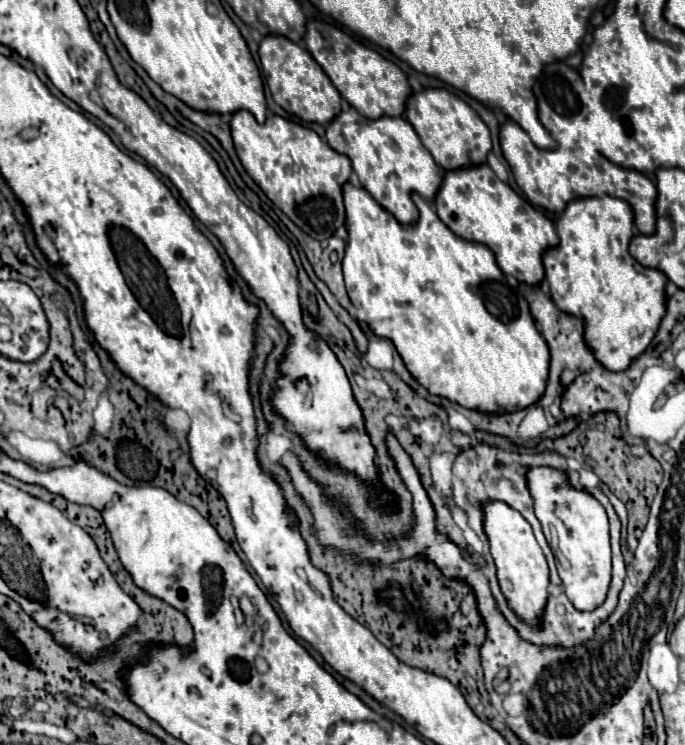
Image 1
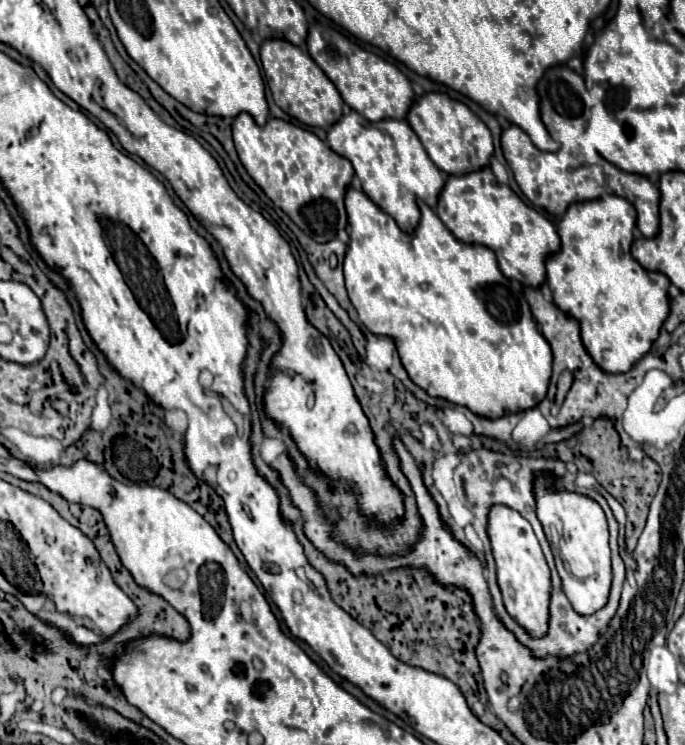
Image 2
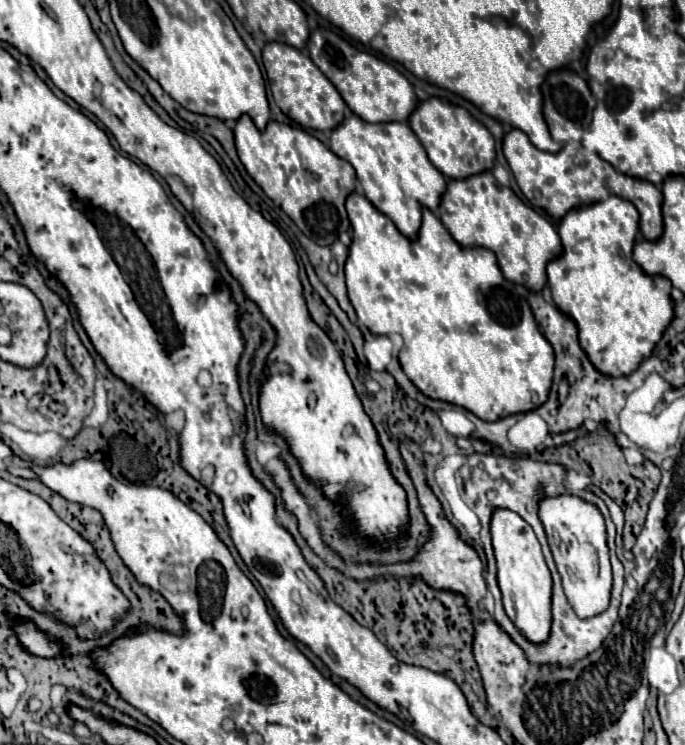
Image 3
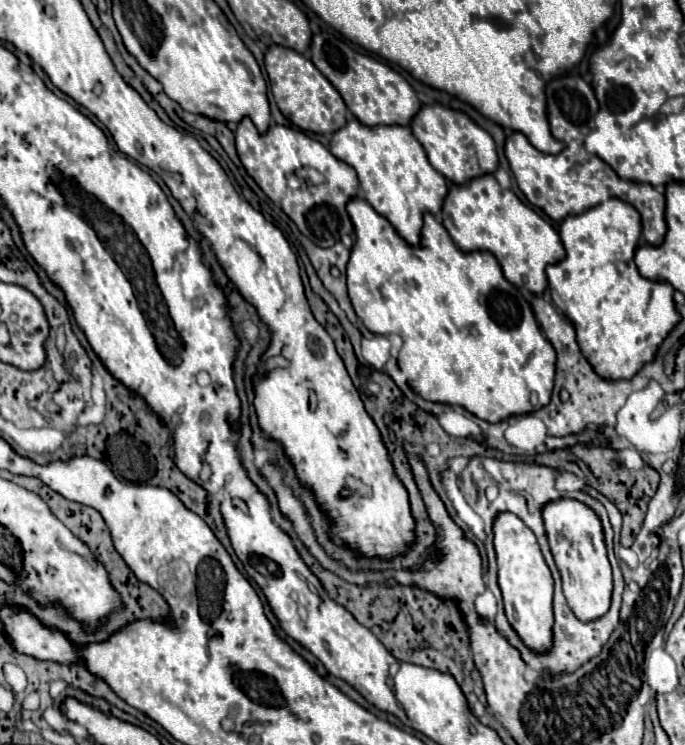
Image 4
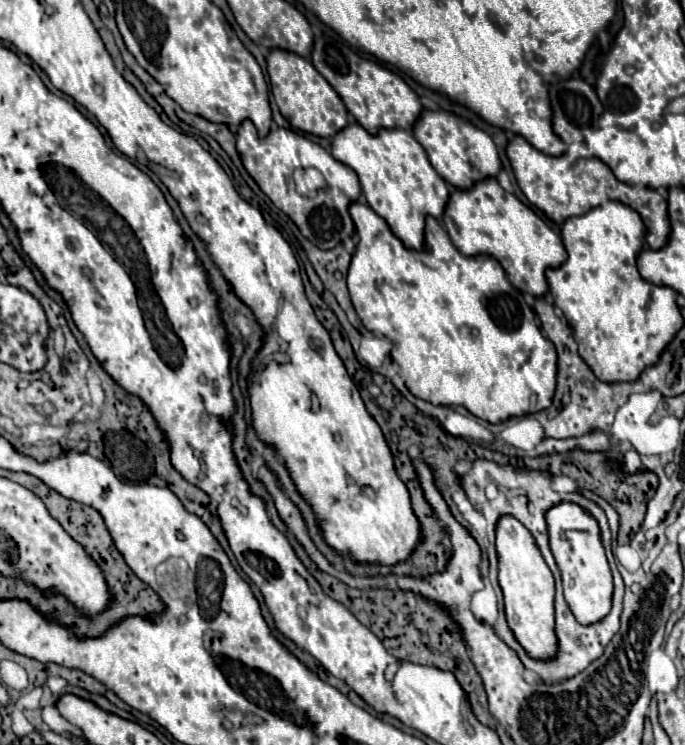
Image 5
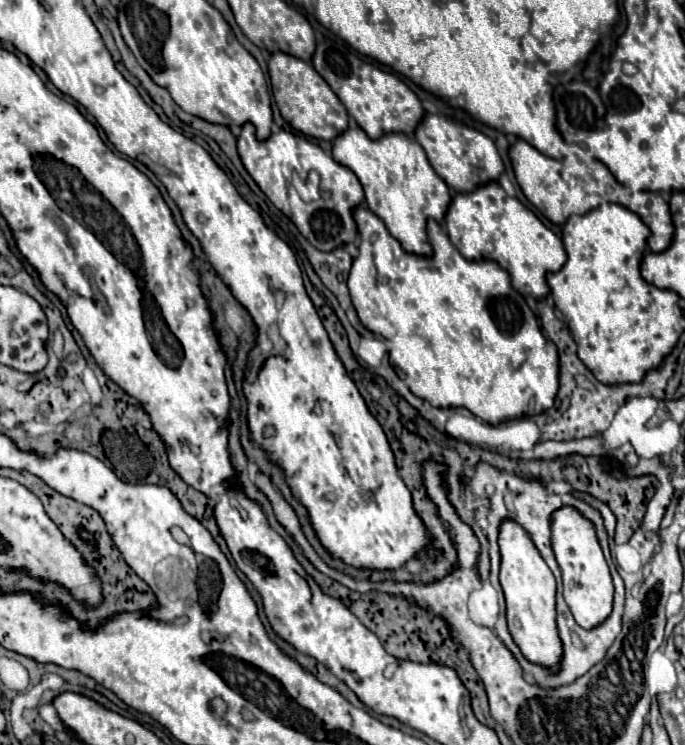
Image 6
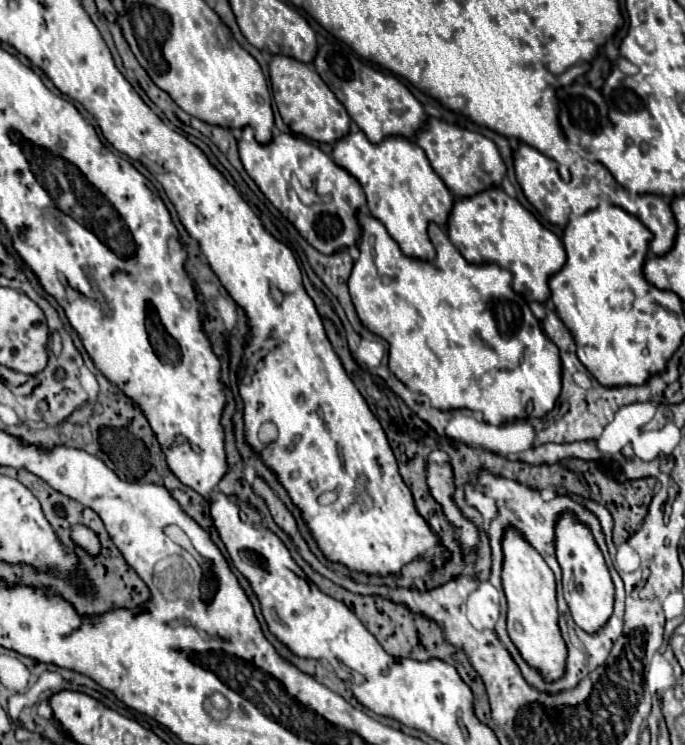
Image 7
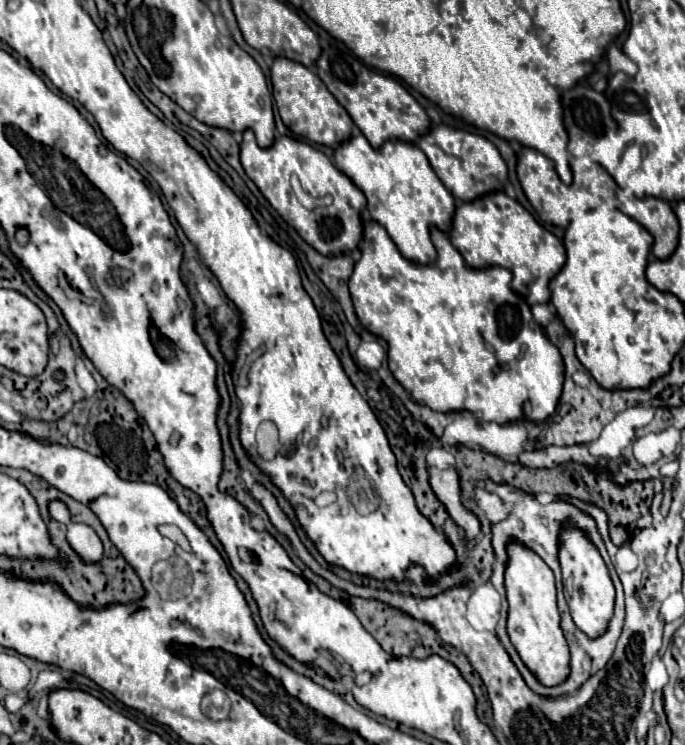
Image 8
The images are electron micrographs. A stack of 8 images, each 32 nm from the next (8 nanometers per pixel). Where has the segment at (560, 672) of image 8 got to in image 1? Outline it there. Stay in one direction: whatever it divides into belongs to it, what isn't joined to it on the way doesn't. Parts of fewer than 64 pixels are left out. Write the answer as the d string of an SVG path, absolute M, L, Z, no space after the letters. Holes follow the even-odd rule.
M486 500L482 504L482 508L484 508L484 534L488 536L490 554L498 568L500 588L502 588L504 596L508 598L510 608L522 620L526 620L530 624L538 624L540 614L546 606L548 584L550 584L548 564L542 554L542 548L538 546L530 524L526 522L526 518L520 512L516 512L514 508L510 508L508 504L504 504L500 500Z

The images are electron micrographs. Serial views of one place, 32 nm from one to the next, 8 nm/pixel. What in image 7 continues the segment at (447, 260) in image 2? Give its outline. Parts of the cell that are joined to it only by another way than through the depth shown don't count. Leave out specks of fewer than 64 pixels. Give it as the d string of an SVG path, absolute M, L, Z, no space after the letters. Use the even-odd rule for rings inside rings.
M358 212L358 224L360 224L360 256L354 262L350 280L348 280L348 288L350 288L350 296L352 302L356 306L358 318L360 322L374 334L382 336L390 348L388 348L388 356L390 356L390 370L396 374L398 380L402 380L414 394L422 394L430 400L432 408L438 410L452 410L452 408L468 408L472 412L480 412L482 420L488 424L504 424L504 422L512 422L512 420L520 420L520 418L542 418L546 412L550 412L554 408L554 402L560 394L560 356L558 356L558 348L556 344L542 332L542 326L538 326L536 316L532 314L532 310L528 308L528 302L516 294L512 290L512 274L504 268L500 268L494 262L484 262L484 264L470 264L464 260L464 256L452 246L452 242L448 240L448 234L444 228L440 228L438 224L430 222L428 226L428 234L430 240L436 248L436 258L434 262L426 262L420 258L412 258L406 256L400 246L396 244L396 240L384 230L384 224L374 218L368 212Z

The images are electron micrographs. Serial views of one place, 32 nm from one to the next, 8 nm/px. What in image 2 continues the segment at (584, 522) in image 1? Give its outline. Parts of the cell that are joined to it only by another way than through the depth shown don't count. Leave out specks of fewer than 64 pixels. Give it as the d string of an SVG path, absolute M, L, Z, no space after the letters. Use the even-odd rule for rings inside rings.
M536 472L532 492L536 498L536 516L544 526L544 534L550 542L558 574L562 578L564 594L578 614L594 614L600 610L610 592L612 566L608 546L608 522L606 514L596 500L578 492L560 492L554 488L558 478L552 472Z

